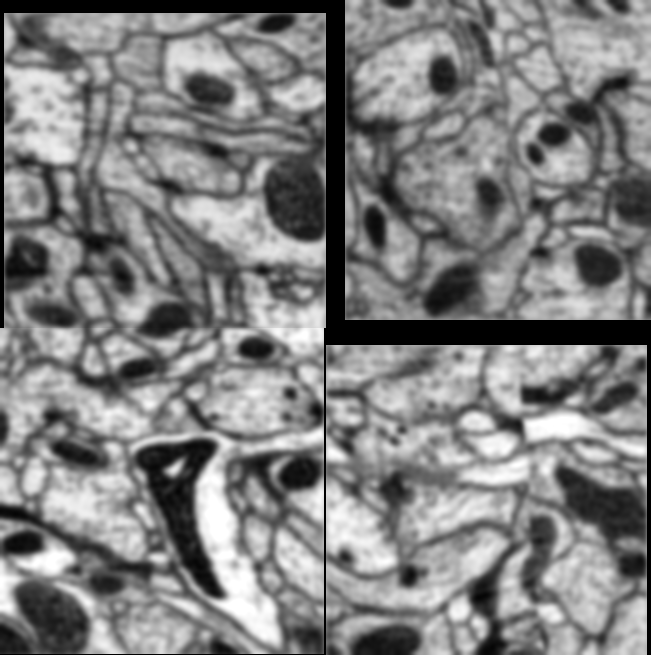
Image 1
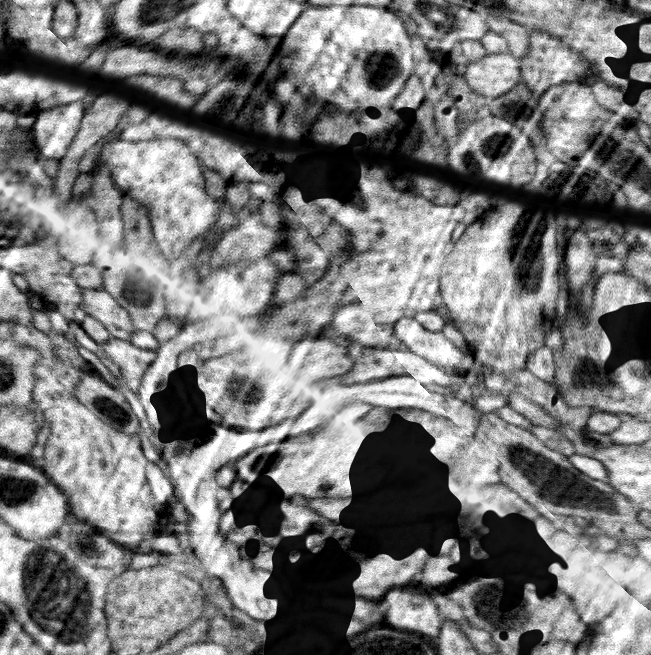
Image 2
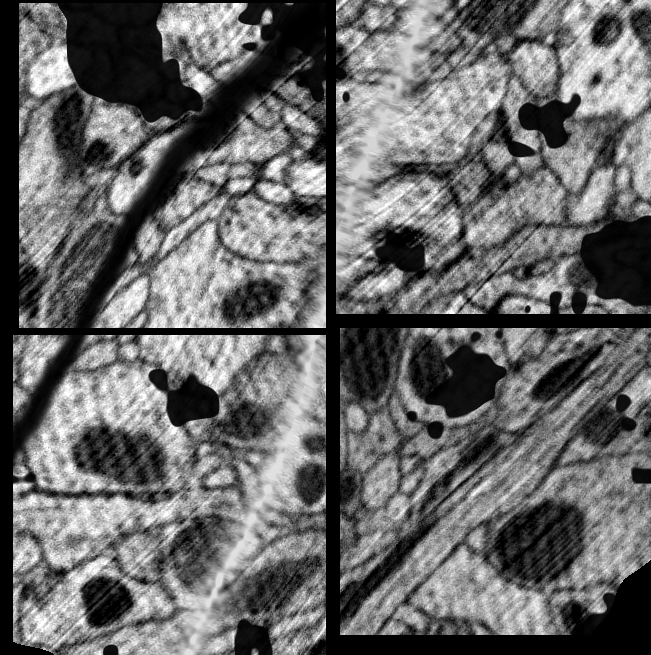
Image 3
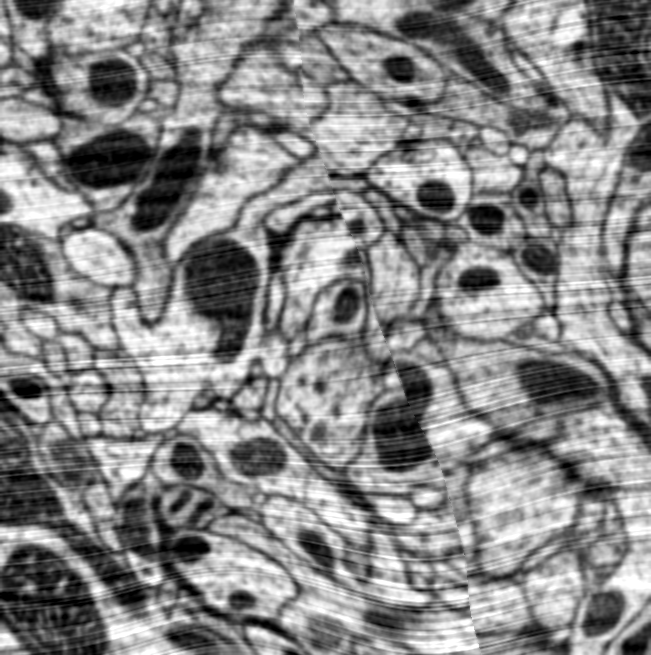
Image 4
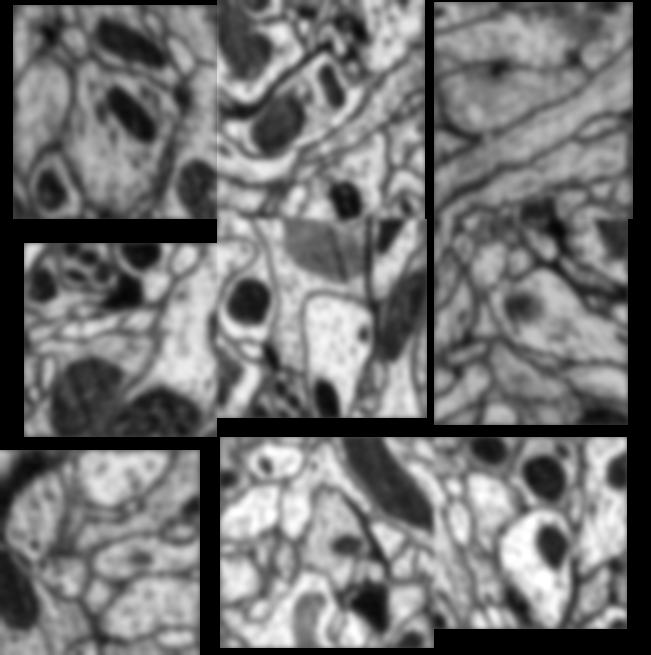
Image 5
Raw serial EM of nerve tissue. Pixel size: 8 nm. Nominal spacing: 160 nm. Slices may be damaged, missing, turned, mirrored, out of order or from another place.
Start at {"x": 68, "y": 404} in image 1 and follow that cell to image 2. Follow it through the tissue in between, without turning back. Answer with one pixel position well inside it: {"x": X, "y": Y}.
{"x": 1, "y": 368}

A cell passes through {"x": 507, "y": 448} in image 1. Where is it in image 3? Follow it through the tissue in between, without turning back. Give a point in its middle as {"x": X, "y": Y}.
{"x": 121, "y": 310}

